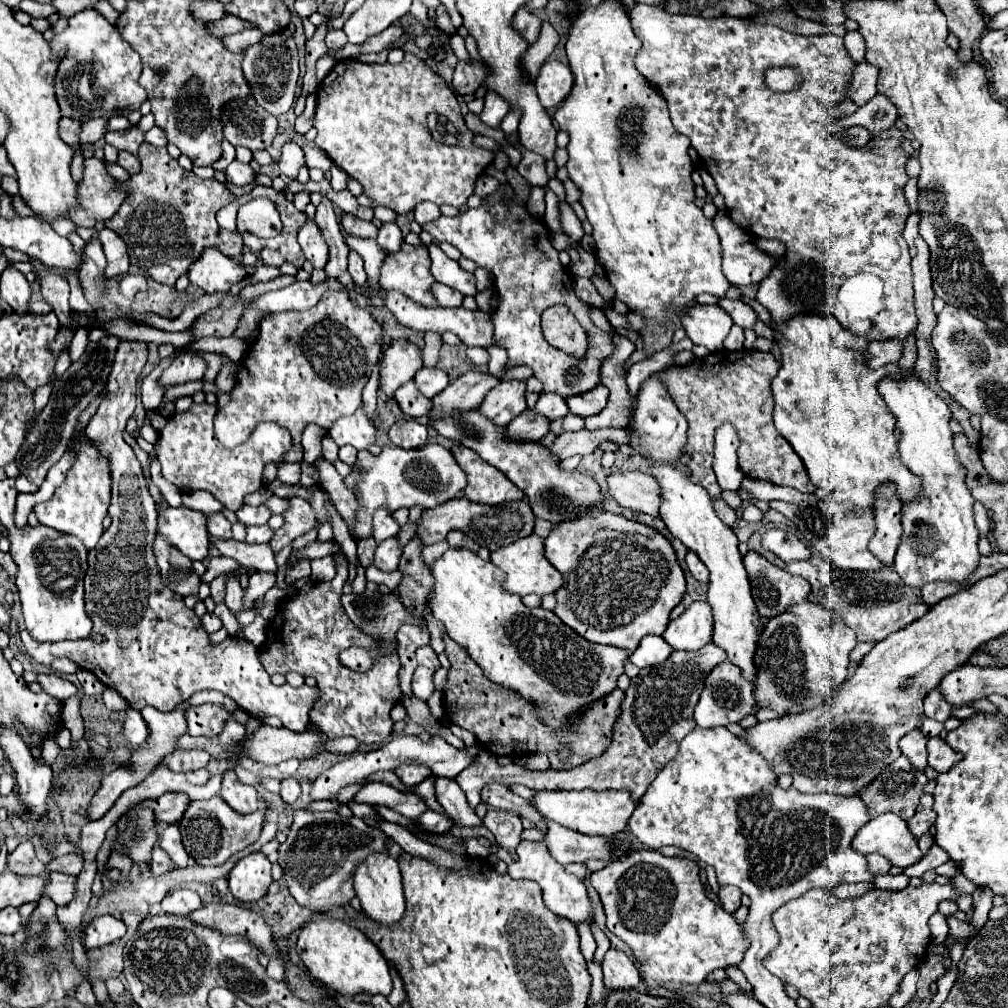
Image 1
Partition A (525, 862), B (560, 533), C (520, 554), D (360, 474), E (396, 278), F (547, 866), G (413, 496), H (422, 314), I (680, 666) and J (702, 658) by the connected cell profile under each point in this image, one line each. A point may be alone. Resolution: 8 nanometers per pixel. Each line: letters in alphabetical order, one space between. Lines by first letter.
A F
B
C
D G
E
H
I J

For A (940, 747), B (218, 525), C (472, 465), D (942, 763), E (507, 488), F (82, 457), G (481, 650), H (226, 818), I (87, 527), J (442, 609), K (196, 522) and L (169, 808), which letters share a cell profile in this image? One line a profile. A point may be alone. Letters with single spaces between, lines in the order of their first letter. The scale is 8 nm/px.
A D
B
C E
F I
G J
H
K
L

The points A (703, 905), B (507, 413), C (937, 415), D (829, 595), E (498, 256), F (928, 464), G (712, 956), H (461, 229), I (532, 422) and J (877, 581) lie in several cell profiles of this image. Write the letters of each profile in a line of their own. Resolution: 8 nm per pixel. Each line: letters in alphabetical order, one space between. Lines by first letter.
A G
B
C F
D J
E H
I

